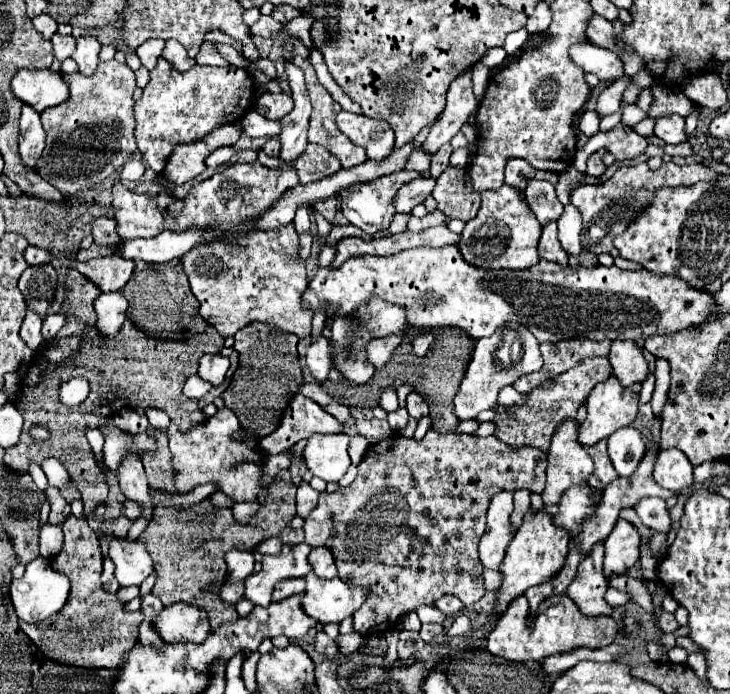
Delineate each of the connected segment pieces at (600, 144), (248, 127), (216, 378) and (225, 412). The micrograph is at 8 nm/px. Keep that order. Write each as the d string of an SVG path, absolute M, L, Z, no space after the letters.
M616 124L612 130L608 132L598 132L596 136L592 136L582 148L576 151L572 165L580 172L585 170L585 156L594 154L600 148L606 148L616 162L622 160L634 160L640 154L644 154L648 146L648 140L640 134L636 134L630 126L626 124Z
M250 110L242 116L242 124L244 124L244 132L252 138L258 138L258 136L278 136L282 126L280 122L272 122L272 120L266 120L264 116L256 114L256 110Z
M204 354L204 358L200 358L198 376L204 378L206 382L210 382L212 386L220 386L224 382L228 368L230 368L228 358L224 358L220 354Z
M226 406L220 408L210 420L192 426L186 434L182 434L174 424L168 430L170 440L170 452L174 454L174 470L176 470L176 488L186 494L192 488L206 484L206 482L218 482L222 492L234 498L236 502L250 502L256 498L260 490L260 478L262 478L262 454L256 450L256 442L250 440L246 444L234 442L230 434L234 430L240 430L240 422L234 416L232 410Z

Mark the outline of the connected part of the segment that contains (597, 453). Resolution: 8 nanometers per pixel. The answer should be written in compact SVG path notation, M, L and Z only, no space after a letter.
M600 440L596 446L588 446L588 456L594 460L594 472L590 476L590 486L604 490L612 480L618 478L608 452L606 452L606 440Z

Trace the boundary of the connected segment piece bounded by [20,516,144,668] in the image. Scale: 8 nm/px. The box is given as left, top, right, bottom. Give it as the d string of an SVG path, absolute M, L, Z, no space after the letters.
M68 516L62 524L64 528L64 546L60 554L52 558L52 570L68 576L70 596L58 614L28 624L20 620L20 628L26 636L42 650L42 654L58 664L80 666L80 668L116 668L122 662L122 656L132 650L138 642L138 626L144 620L142 612L126 612L122 600L116 594L108 594L100 584L102 572L102 554L96 532L88 526L86 520Z

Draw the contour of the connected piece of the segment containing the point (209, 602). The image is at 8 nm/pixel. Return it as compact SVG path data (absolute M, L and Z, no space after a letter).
M280 470L274 476L272 484L266 490L266 502L250 518L248 524L240 524L234 518L232 508L218 508L210 504L208 498L188 508L174 508L170 502L156 504L154 518L148 524L148 530L144 530L144 534L140 536L154 560L154 568L158 570L152 594L158 596L166 606L178 600L200 606L208 612L212 628L218 628L224 622L234 622L238 618L236 608L220 598L220 588L226 580L224 554L232 548L252 552L262 540L270 536L278 538L280 530L288 526L294 516L296 486L292 484L288 470Z

